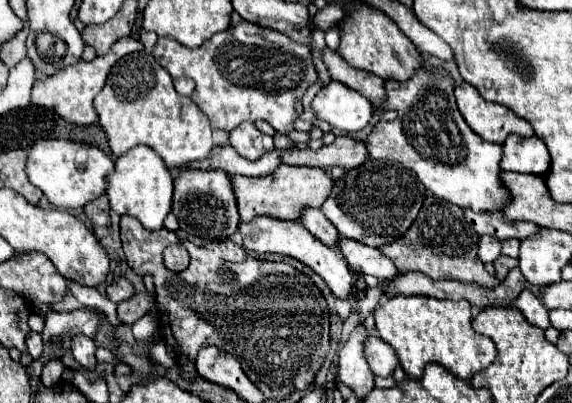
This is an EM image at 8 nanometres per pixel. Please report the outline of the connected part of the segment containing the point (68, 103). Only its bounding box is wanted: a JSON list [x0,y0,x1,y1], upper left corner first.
[32,38,142,126]

